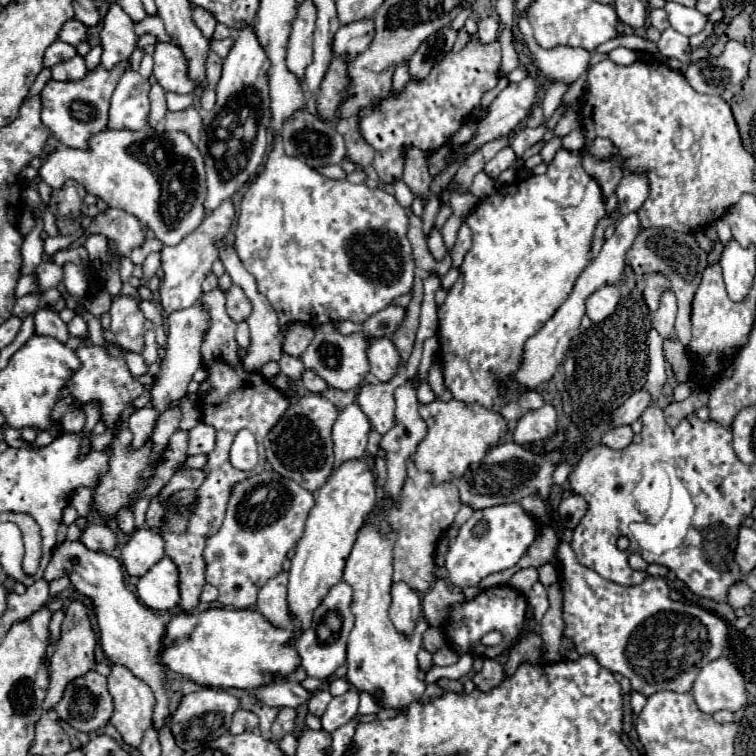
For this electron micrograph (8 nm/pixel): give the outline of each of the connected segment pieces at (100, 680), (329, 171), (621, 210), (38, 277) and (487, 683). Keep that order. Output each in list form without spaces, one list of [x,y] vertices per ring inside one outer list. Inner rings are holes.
[[[87,671],[83,677],[75,679],[65,689],[63,699],[55,707],[55,713],[71,727],[85,733],[93,733],[107,725],[113,713],[107,677],[99,675],[97,671]]]
[[[325,165],[323,169],[315,169],[315,171],[329,179],[345,179],[345,171],[341,169],[341,165]]]
[[[625,173],[619,187],[615,189],[617,213],[619,215],[629,215],[629,213],[637,211],[643,205],[643,201],[647,199],[647,193],[649,193],[649,185],[647,185],[645,175]]]
[[[45,261],[35,269],[35,281],[37,281],[39,291],[57,287],[63,281],[63,269],[59,265],[55,265],[53,261]]]
[[[485,659],[483,669],[473,677],[473,683],[479,691],[491,691],[501,681],[503,681],[503,665],[499,665],[493,659]]]

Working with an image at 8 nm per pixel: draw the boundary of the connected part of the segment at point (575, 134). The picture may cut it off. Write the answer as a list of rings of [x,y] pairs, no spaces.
[[[571,131],[567,137],[561,139],[561,143],[563,143],[563,147],[569,149],[569,151],[577,151],[577,149],[581,149],[583,143],[585,143],[583,131]]]

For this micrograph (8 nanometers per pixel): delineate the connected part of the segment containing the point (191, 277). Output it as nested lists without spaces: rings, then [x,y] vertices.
[[[223,201],[223,205],[219,205],[219,209],[215,209],[215,211],[211,211],[193,233],[183,237],[183,241],[179,245],[163,247],[163,251],[161,251],[161,269],[163,269],[165,275],[163,275],[159,291],[157,291],[159,305],[161,305],[163,313],[169,315],[173,311],[187,309],[187,307],[191,307],[191,305],[195,305],[199,301],[199,297],[203,293],[201,291],[203,277],[205,277],[205,273],[211,271],[211,263],[219,257],[215,241],[225,237],[227,229],[233,223],[233,217],[235,217],[233,203]]]

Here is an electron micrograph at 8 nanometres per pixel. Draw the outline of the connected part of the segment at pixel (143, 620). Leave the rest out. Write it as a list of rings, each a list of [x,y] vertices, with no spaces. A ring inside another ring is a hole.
[[[65,539],[63,543],[57,543],[53,547],[51,561],[45,569],[45,581],[59,579],[63,577],[63,573],[67,573],[71,581],[71,589],[75,593],[91,599],[93,611],[97,617],[97,627],[99,627],[99,643],[101,643],[105,657],[115,665],[127,667],[151,687],[155,701],[157,701],[155,713],[153,713],[153,729],[159,733],[161,727],[165,725],[165,719],[169,717],[169,707],[167,707],[169,695],[163,689],[167,669],[157,663],[161,647],[163,647],[165,623],[149,607],[139,603],[139,599],[125,587],[123,567],[111,555],[89,551],[81,541]]]

